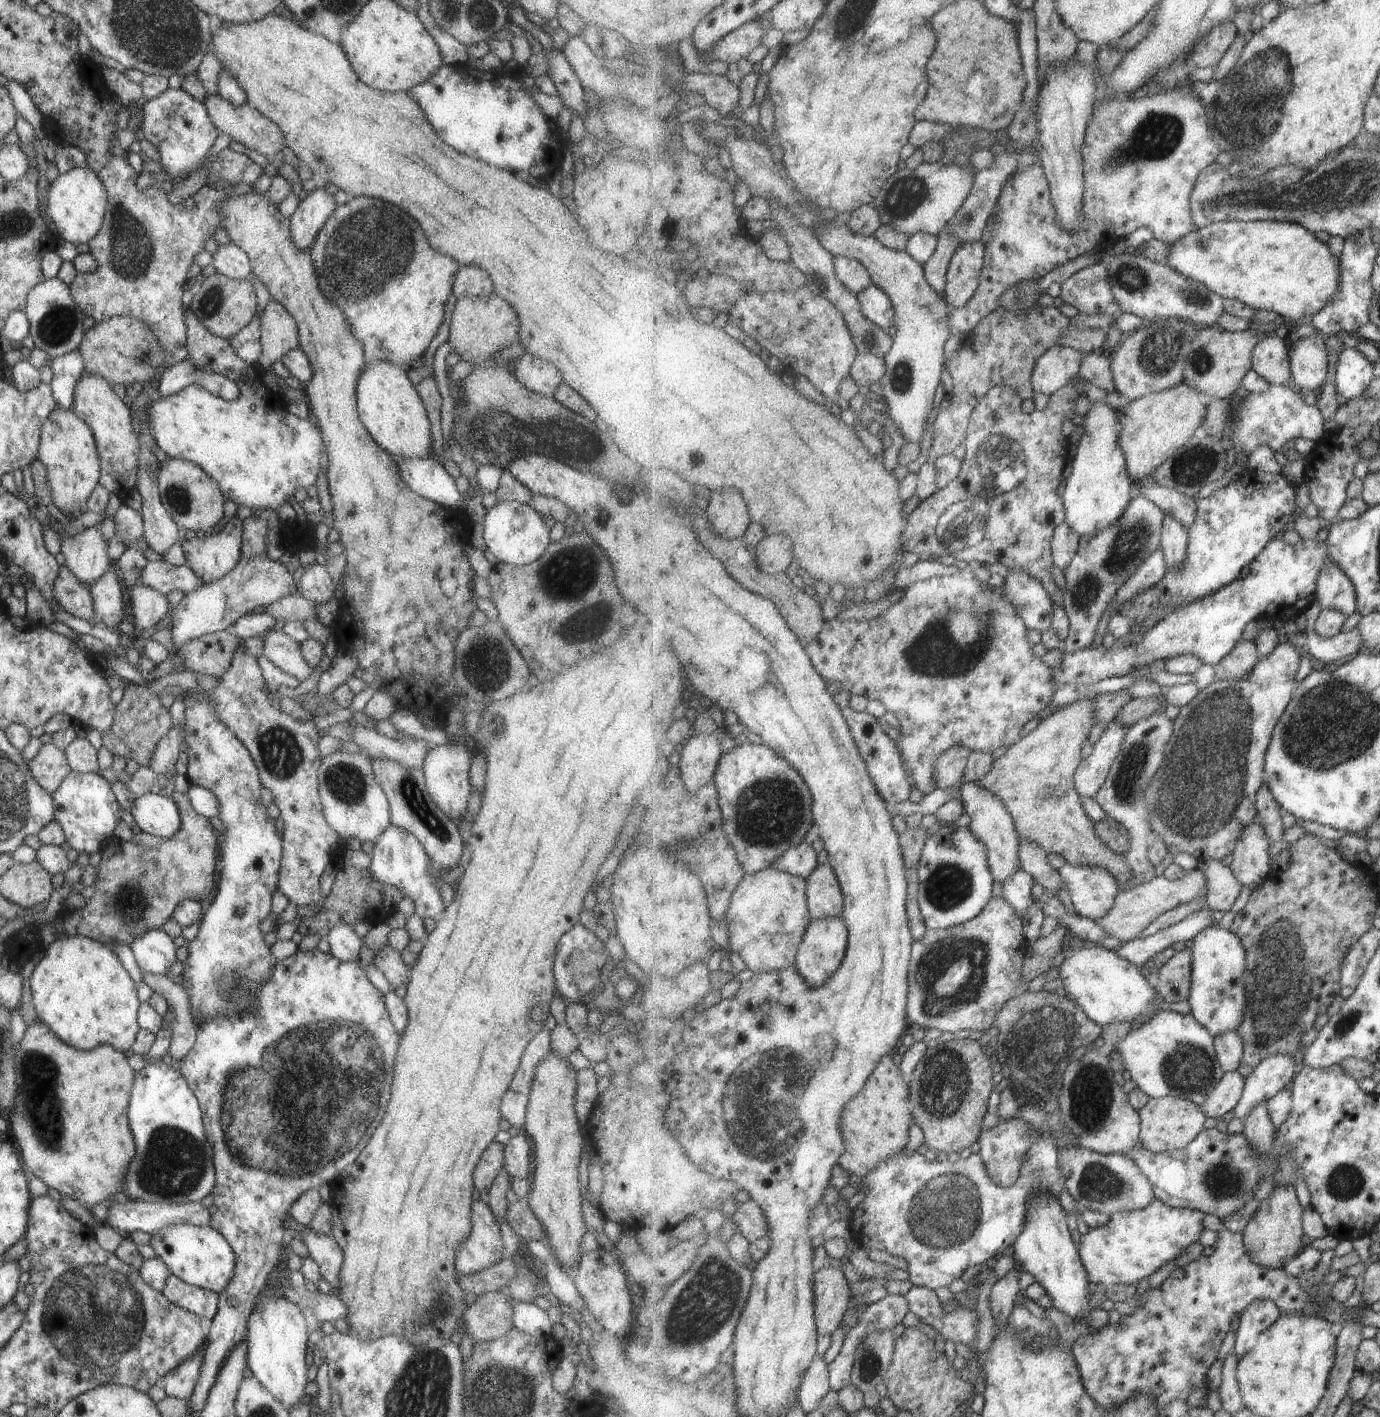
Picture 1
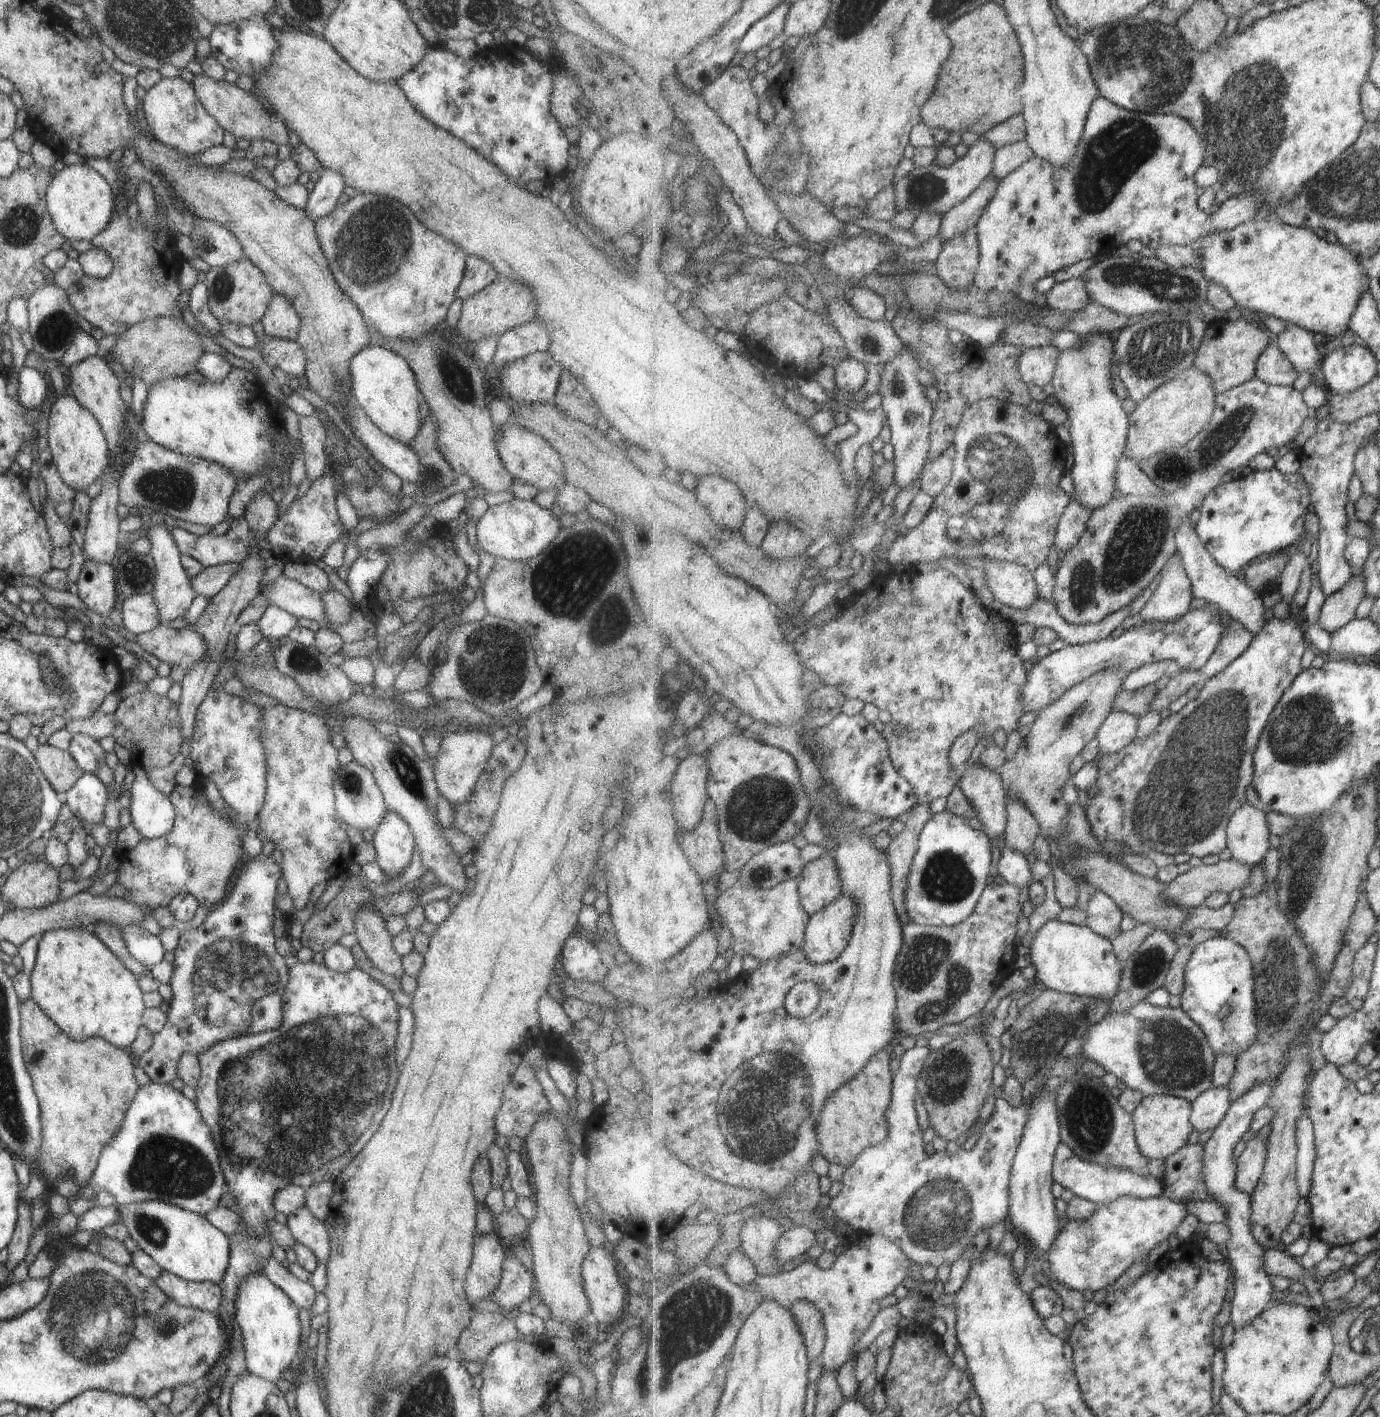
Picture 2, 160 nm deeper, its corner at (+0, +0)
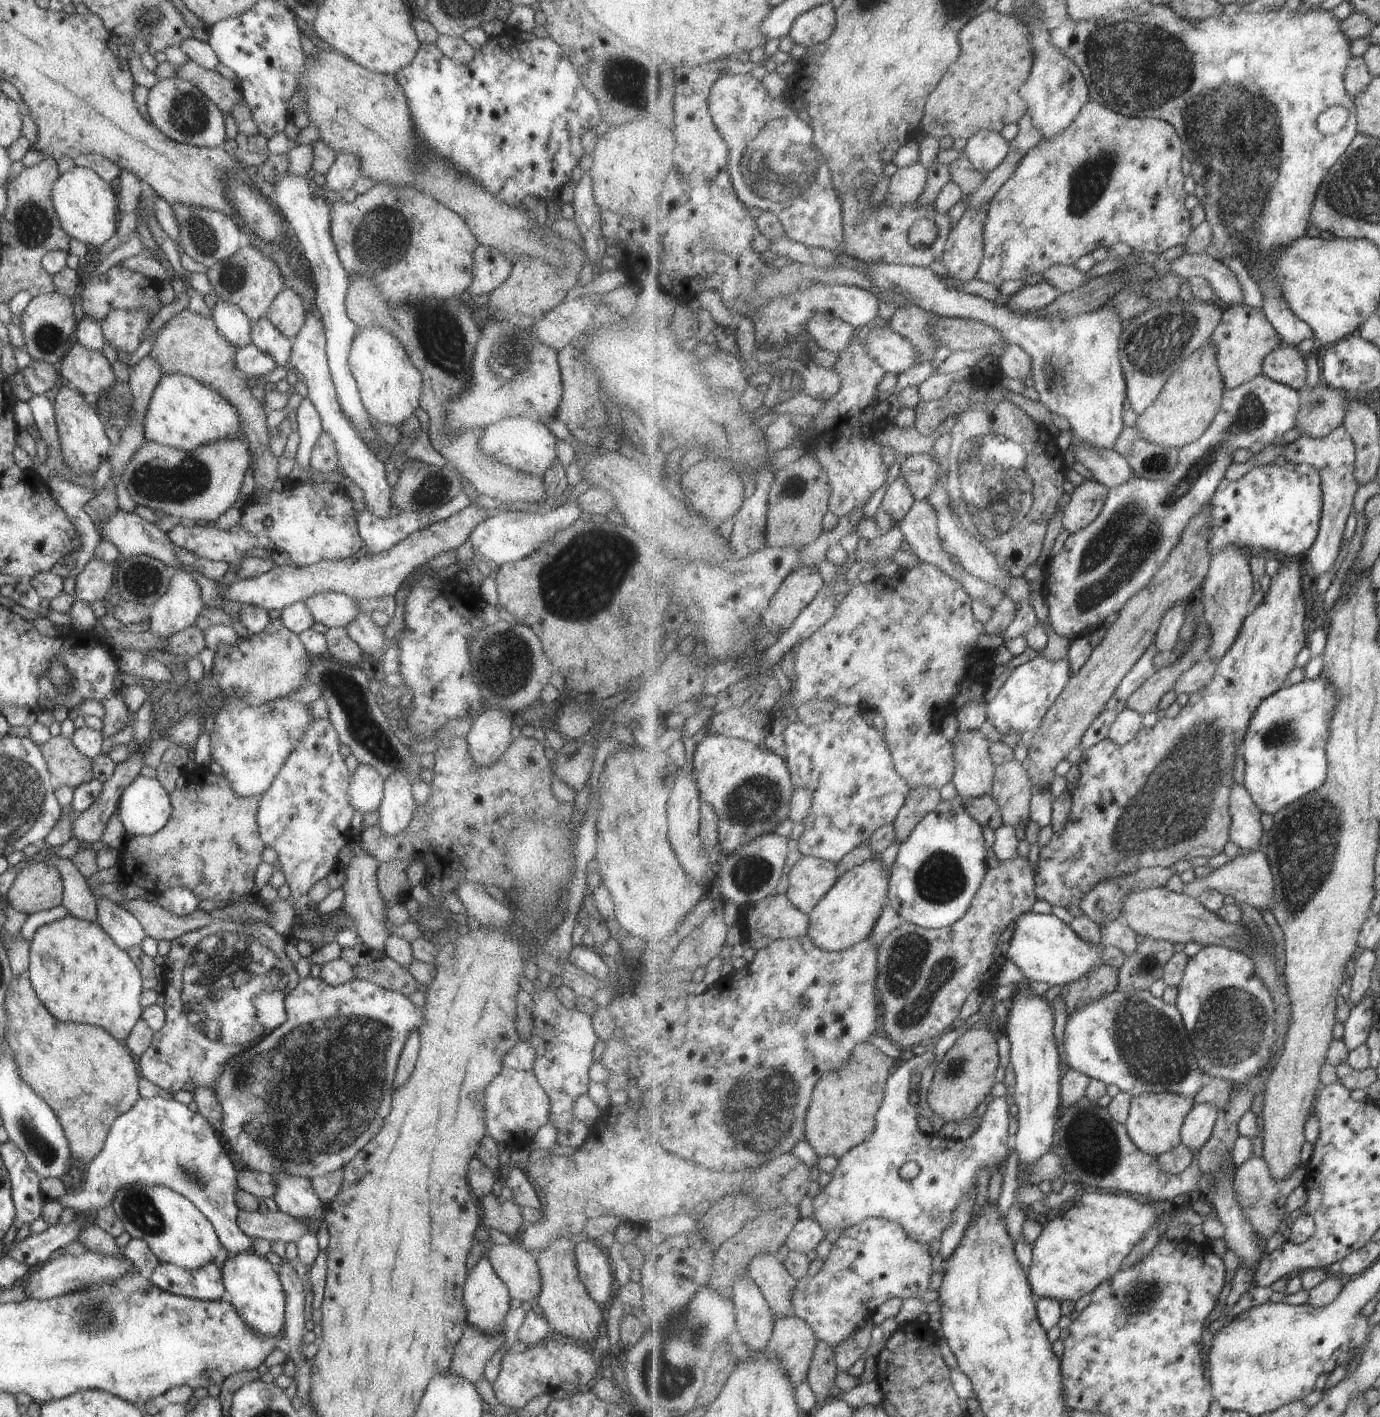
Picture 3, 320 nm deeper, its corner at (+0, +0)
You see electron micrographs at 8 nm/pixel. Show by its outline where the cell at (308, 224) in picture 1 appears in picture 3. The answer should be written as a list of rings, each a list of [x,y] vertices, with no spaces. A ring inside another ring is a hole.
[[[339,153],[323,176],[326,190],[340,193],[352,188],[355,180],[360,178],[356,154]]]

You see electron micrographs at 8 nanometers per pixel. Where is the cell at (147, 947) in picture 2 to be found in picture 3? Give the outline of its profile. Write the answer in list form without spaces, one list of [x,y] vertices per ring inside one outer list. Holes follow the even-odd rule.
[[[103,896],[95,897],[98,926],[120,950],[138,948],[145,932],[141,924],[121,906]]]

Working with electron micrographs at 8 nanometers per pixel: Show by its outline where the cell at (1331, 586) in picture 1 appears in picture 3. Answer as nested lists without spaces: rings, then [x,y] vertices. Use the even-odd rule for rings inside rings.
[[[1341,426],[1325,438],[1311,438],[1311,436],[1301,435],[1296,441],[1285,447],[1282,456],[1287,456],[1289,463],[1307,464],[1314,467],[1322,478],[1323,507],[1318,540],[1305,556],[1314,568],[1316,575],[1321,576],[1333,568],[1341,550],[1339,546],[1341,546],[1341,538],[1343,538],[1347,520],[1354,512],[1355,492],[1360,487],[1355,477],[1355,442],[1353,442],[1351,434],[1345,430],[1345,426]]]

